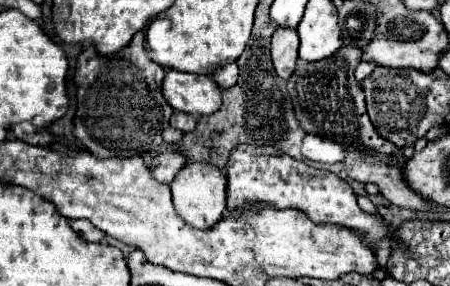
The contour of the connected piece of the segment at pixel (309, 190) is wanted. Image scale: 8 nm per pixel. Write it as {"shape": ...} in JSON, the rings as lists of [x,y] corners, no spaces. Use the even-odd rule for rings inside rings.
{"shape":[[[241,145],[233,147],[229,163],[225,167],[227,175],[227,211],[241,215],[251,207],[273,207],[273,209],[297,209],[303,211],[315,223],[333,223],[347,229],[353,229],[361,235],[363,243],[377,247],[379,241],[387,241],[391,249],[401,249],[401,239],[395,237],[395,231],[387,219],[381,215],[369,215],[359,209],[357,197],[351,185],[339,175],[323,169],[315,169],[303,161],[297,161],[277,147],[261,145]]]}

